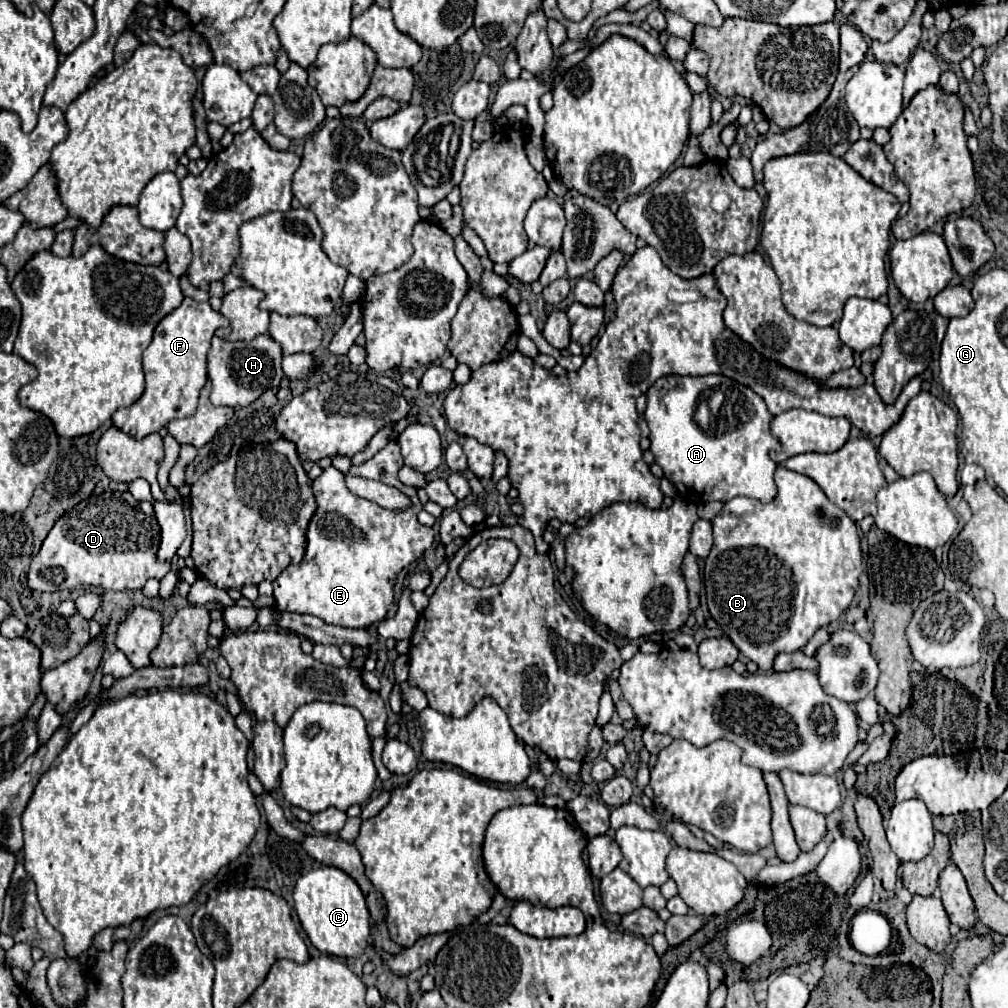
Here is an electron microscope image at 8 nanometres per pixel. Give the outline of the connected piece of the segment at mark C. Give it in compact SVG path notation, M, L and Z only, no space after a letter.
M319 867L295 883L295 911L313 947L335 957L359 957L371 939L371 917L359 885L337 867Z

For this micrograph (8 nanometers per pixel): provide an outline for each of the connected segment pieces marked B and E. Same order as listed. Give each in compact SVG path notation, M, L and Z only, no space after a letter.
M779 465L775 483L779 493L767 505L749 497L735 497L725 503L723 511L711 521L715 543L703 569L711 617L735 647L763 671L773 667L779 653L801 649L819 627L827 627L831 621L839 619L855 595L859 573L864 571L855 521L833 505L813 479Z
M397 443L383 447L373 459L363 465L353 465L351 475L377 479L391 487L399 487L411 497L413 505L407 511L393 513L377 503L353 495L345 487L345 475L333 465L327 467L315 481L313 493L317 499L315 517L307 529L307 551L301 563L289 565L275 581L275 608L291 613L311 613L329 625L367 629L379 623L393 603L393 585L397 573L423 555L434 541L432 527L421 525L417 513L423 509L417 489L407 487L397 479L397 469L403 465Z

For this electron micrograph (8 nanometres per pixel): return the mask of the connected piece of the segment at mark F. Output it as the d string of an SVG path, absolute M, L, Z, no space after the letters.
M189 297L171 311L153 333L151 345L143 351L143 373L145 373L145 391L137 403L127 409L113 413L113 425L135 437L143 439L149 433L157 433L173 419L191 417L197 409L199 391L207 381L207 351L215 329L227 327L229 321L211 309L211 305L197 303Z

